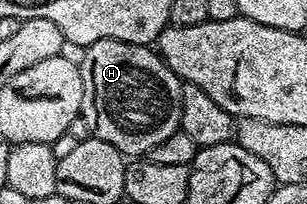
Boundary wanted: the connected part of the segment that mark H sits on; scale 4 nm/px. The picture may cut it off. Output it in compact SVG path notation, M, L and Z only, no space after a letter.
M104 39L95 41L85 51L86 56L80 65L85 94L81 109L84 126L90 128L96 138L107 141L107 145L115 145L115 149L119 149L126 157L145 157L151 149L155 149L155 145L159 145L159 141L167 141L171 133L181 130L183 83L156 50L140 43Z

